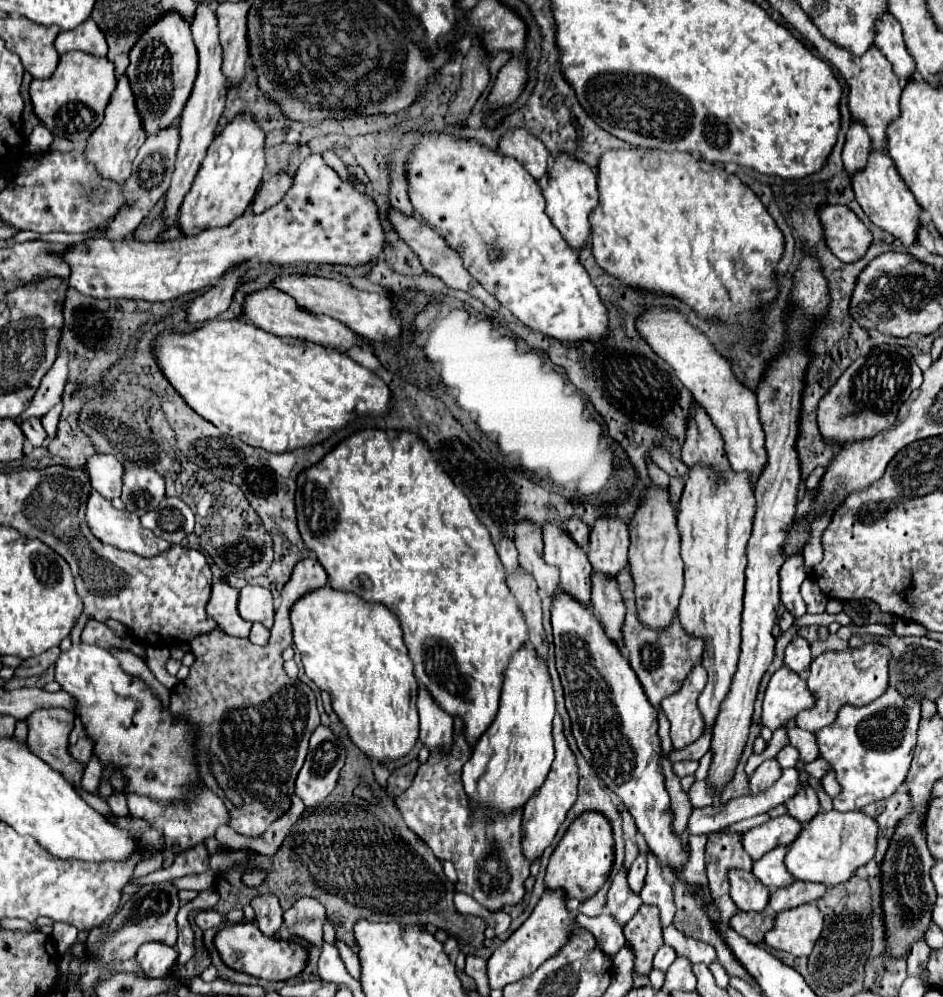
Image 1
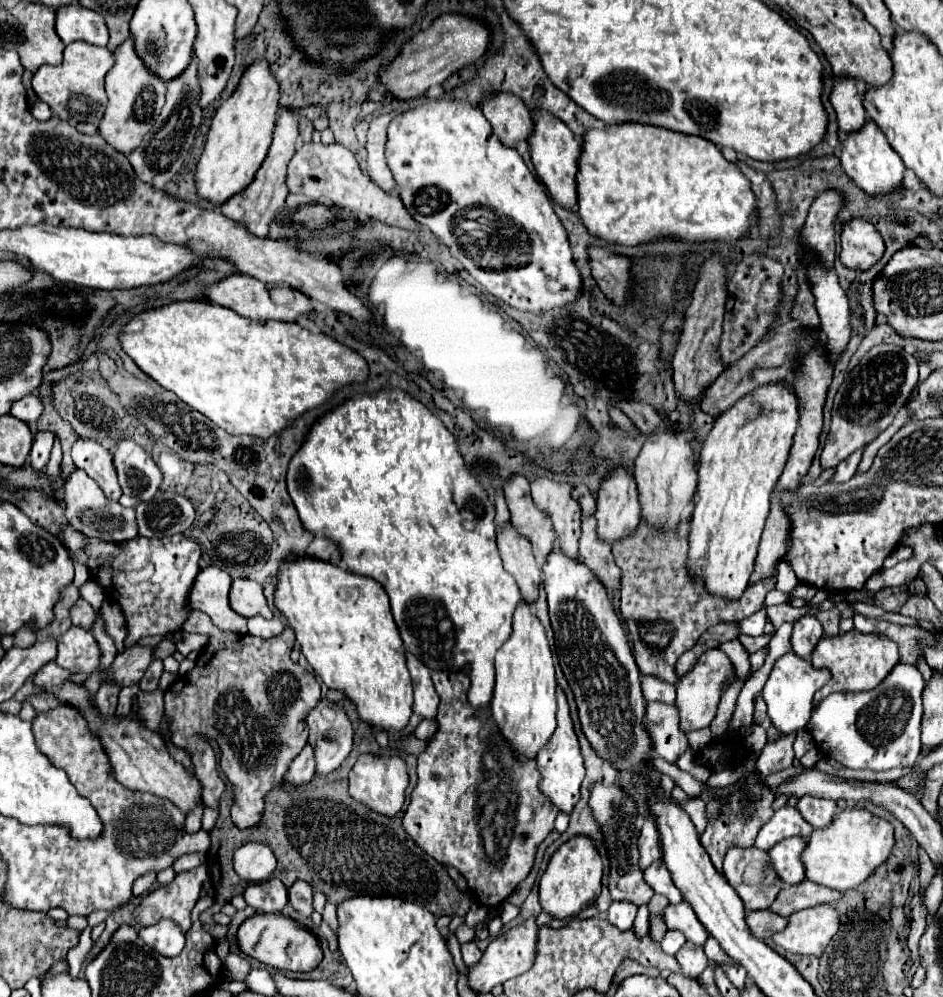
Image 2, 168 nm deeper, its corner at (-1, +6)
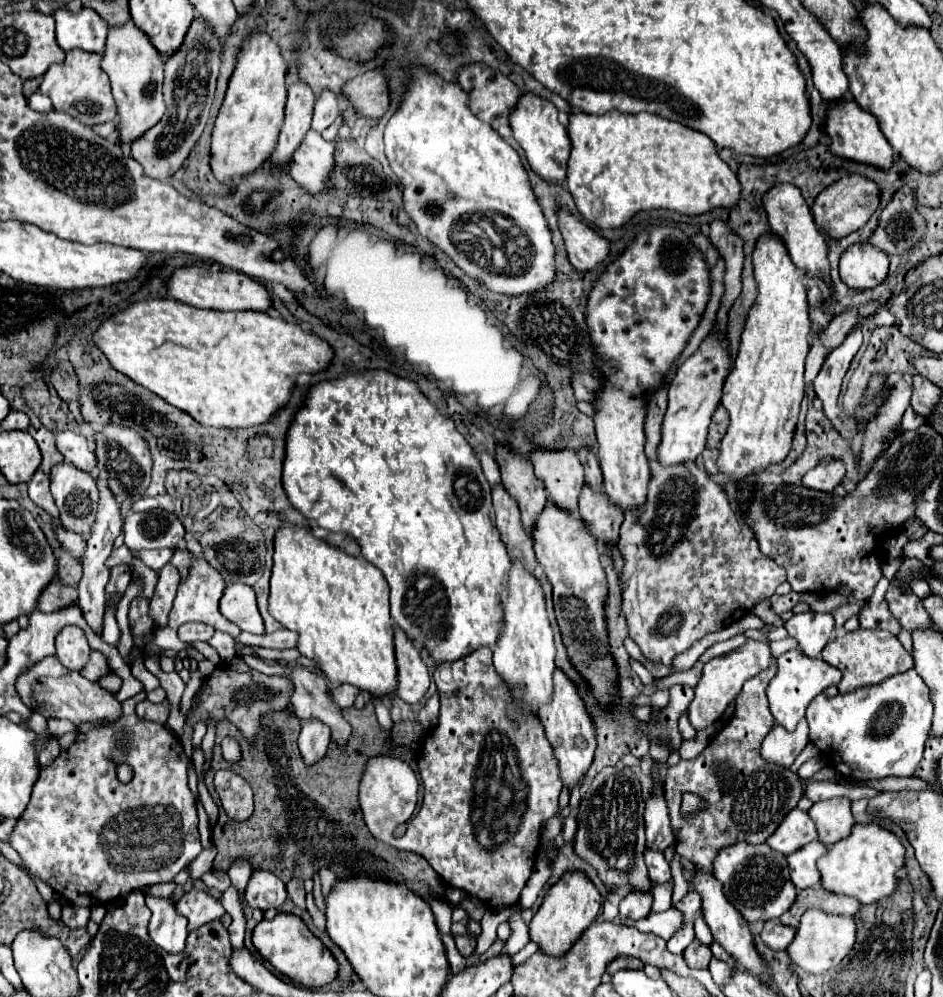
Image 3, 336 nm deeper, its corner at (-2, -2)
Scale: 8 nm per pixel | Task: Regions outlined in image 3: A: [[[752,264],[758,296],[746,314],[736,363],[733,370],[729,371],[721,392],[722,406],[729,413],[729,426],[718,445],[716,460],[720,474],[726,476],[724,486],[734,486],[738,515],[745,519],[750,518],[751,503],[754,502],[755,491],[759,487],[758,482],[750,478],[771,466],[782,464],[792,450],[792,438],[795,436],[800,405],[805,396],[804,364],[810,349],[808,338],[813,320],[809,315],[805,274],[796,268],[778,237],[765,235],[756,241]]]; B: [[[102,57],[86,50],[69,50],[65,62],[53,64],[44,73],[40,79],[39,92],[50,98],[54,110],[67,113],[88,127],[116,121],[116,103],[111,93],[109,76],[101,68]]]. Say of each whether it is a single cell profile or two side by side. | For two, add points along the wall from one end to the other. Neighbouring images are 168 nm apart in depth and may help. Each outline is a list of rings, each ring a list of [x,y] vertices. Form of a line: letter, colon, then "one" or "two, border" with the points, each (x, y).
A: one
B: one

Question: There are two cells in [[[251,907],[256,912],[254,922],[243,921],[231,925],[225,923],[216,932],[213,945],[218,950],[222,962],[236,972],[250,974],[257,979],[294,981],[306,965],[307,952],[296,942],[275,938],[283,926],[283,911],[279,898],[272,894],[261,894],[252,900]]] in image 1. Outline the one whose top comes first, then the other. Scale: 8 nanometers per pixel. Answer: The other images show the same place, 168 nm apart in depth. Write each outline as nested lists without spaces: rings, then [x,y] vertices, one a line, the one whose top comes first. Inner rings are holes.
[[[261,894],[252,900],[251,907],[256,912],[254,923],[262,931],[262,934],[275,937],[283,926],[283,911],[279,904],[279,898],[272,894]]]
[[[254,922],[223,924],[214,936],[214,948],[218,950],[222,962],[236,972],[250,974],[262,980],[284,981],[295,977],[302,972],[306,965],[307,952],[303,946],[286,939],[276,939],[265,936]]]

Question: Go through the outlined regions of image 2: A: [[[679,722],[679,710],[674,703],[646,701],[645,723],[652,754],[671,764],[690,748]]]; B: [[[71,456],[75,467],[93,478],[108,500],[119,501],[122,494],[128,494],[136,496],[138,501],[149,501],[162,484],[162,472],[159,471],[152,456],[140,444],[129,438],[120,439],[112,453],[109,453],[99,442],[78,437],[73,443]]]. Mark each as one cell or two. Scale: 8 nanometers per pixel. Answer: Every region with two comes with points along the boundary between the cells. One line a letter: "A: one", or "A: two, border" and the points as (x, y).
A: one
B: two, border (112, 453), (112, 464), (122, 493)

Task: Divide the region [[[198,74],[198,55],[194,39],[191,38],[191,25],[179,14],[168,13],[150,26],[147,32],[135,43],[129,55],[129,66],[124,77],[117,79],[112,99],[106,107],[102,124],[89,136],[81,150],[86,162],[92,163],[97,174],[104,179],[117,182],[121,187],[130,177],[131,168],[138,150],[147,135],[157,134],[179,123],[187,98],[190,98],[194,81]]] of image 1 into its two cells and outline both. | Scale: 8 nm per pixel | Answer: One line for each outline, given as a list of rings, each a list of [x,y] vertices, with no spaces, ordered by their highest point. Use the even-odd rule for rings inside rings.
[[[168,13],[150,26],[147,32],[135,43],[129,55],[129,66],[126,74],[132,89],[141,124],[147,135],[157,134],[179,123],[187,98],[190,98],[194,81],[198,74],[198,55],[194,39],[191,38],[191,25],[179,14]]]
[[[127,76],[117,79],[117,85],[112,99],[106,107],[102,124],[89,136],[81,150],[86,162],[92,163],[97,174],[104,179],[117,182],[121,187],[130,177],[131,168],[138,150],[146,140],[146,131],[142,128],[141,118],[136,108],[134,95],[128,83]]]

